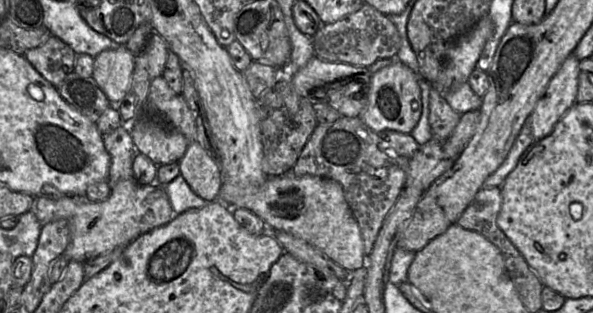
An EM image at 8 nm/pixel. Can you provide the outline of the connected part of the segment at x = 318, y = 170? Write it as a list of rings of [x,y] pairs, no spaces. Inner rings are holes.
[[[342,116],[332,124],[318,124],[290,172],[296,177],[313,175],[341,184],[345,199],[359,224],[366,256],[371,253],[386,216],[405,186],[410,161],[409,157],[381,150],[378,142],[378,133],[369,128],[361,117]]]

